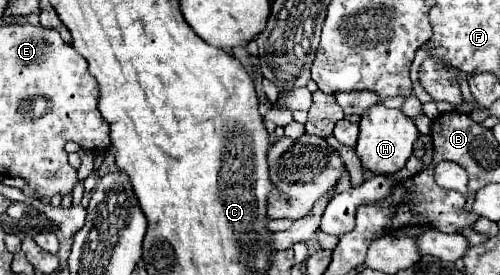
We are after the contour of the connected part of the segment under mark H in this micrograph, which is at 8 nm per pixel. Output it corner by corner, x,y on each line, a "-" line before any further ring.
377,104
369,108
359,122
359,140
355,152
365,170
371,170
373,174
391,176
397,170
405,168
409,156
413,154
413,142
417,138
419,138
419,130
411,118
407,118
401,110
391,110
385,108
383,104

